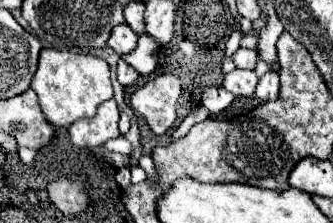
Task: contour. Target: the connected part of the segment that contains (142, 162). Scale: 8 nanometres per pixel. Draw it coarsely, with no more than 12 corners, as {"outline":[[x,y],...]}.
{"outline":[[150,155],[139,159],[139,166],[146,171],[147,180],[156,182],[156,171]]}

